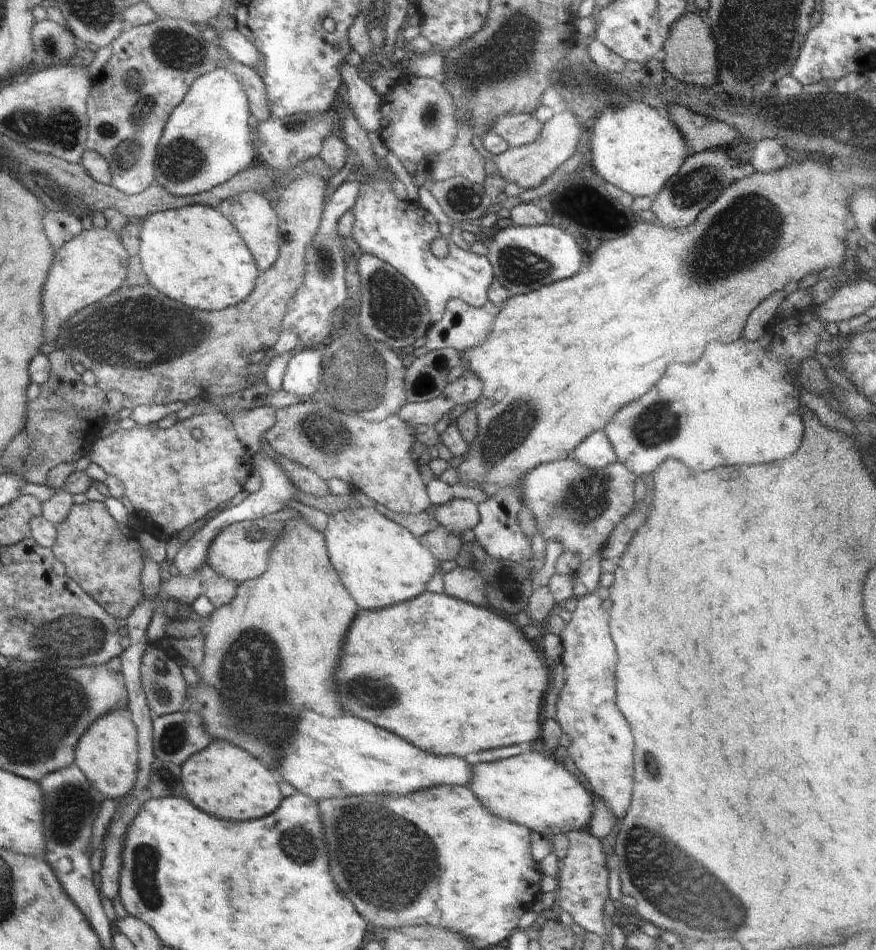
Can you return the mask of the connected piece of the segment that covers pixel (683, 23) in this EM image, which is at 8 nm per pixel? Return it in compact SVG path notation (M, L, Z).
M684 13L668 28L665 37L663 65L668 74L672 74L676 80L703 87L711 87L718 83L718 60L716 60L714 35L704 14Z

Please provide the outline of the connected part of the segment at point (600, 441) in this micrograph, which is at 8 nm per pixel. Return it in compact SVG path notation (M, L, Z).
M592 432L574 450L574 460L578 460L586 468L600 470L606 468L608 464L614 464L617 461L617 456L604 432Z

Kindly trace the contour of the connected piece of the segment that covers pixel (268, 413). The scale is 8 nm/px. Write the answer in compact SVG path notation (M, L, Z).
M268 403L253 407L237 419L236 427L238 438L242 444L249 447L257 447L260 440L264 437L266 430L270 430L275 423L276 409Z

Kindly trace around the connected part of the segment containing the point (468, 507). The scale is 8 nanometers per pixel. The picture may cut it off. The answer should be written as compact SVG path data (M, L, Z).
M468 499L450 500L448 504L434 506L434 518L444 528L462 533L478 524L479 508Z

